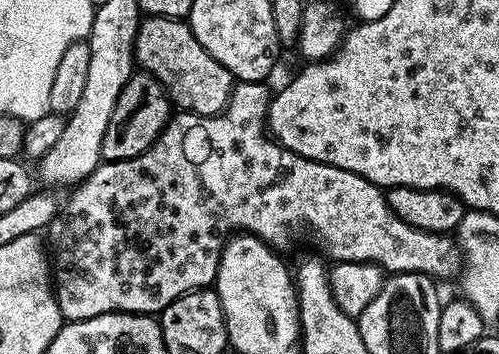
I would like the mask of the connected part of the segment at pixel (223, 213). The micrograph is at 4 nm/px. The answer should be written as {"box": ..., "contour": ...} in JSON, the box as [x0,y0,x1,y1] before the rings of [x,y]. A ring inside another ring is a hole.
{"box":[48,81,462,322],"contour":[[[235,81],[234,91],[230,94],[228,104],[219,114],[187,114],[178,112],[167,122],[162,129],[161,136],[153,142],[140,156],[120,160],[119,162],[102,162],[87,176],[84,181],[73,187],[70,199],[61,203],[58,215],[50,222],[48,227],[48,254],[52,259],[52,281],[54,295],[58,301],[58,307],[66,322],[79,322],[88,320],[92,316],[104,316],[112,312],[121,314],[149,314],[161,315],[172,300],[184,296],[193,290],[204,290],[214,285],[214,279],[218,277],[218,265],[222,248],[227,238],[235,232],[254,234],[262,242],[273,246],[275,250],[285,251],[285,246],[294,242],[294,233],[297,230],[306,229],[312,237],[318,241],[318,246],[327,254],[327,259],[339,262],[370,262],[373,266],[382,267],[383,271],[390,274],[407,274],[416,272],[426,274],[435,280],[450,278],[462,269],[462,251],[458,249],[458,243],[450,234],[433,234],[420,228],[412,228],[412,224],[404,224],[396,212],[388,204],[383,187],[373,186],[368,180],[356,176],[356,172],[348,172],[344,168],[336,168],[332,164],[324,164],[316,160],[308,160],[288,148],[284,148],[279,142],[275,142],[268,133],[266,125],[266,113],[270,111],[272,90],[269,90],[266,82],[239,82]]]}

